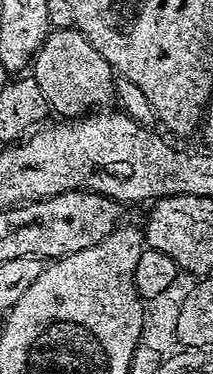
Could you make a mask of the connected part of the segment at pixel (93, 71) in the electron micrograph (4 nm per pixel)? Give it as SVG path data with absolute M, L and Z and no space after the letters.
M76 28L51 29L32 59L32 80L42 93L42 101L62 120L76 119L97 111L112 98L112 68L96 48Z

